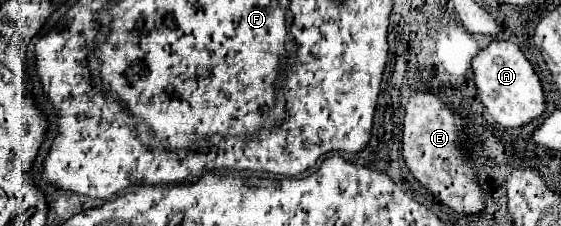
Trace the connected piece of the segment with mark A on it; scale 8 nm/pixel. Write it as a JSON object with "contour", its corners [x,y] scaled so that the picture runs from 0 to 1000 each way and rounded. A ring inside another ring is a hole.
{"contour":[[[875,181],[865,226],[857,226],[843,261],[843,323],[850,412],[875,500],[875,518],[897,562],[936,562],[961,527],[971,482],[971,412],[957,323],[950,314],[947,279],[936,261],[929,217],[911,181]]]}

